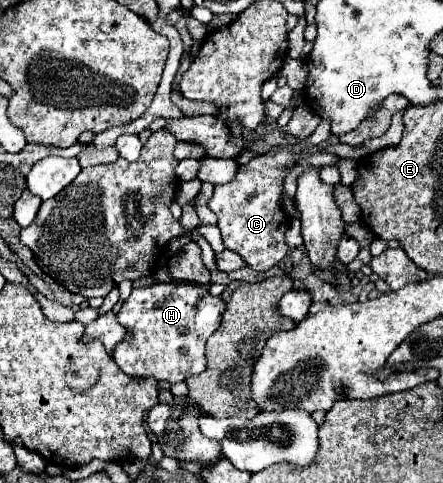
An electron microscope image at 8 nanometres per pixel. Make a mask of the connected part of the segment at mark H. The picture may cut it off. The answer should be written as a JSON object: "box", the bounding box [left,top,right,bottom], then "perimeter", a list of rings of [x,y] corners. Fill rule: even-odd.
{"box":[115,282,223,384],"perimeter":[[[159,282],[147,288],[133,288],[117,314],[119,322],[131,330],[131,342],[115,348],[115,362],[129,376],[151,376],[169,384],[201,374],[207,364],[205,342],[219,328],[223,310],[223,298],[211,296],[199,284]]]}

